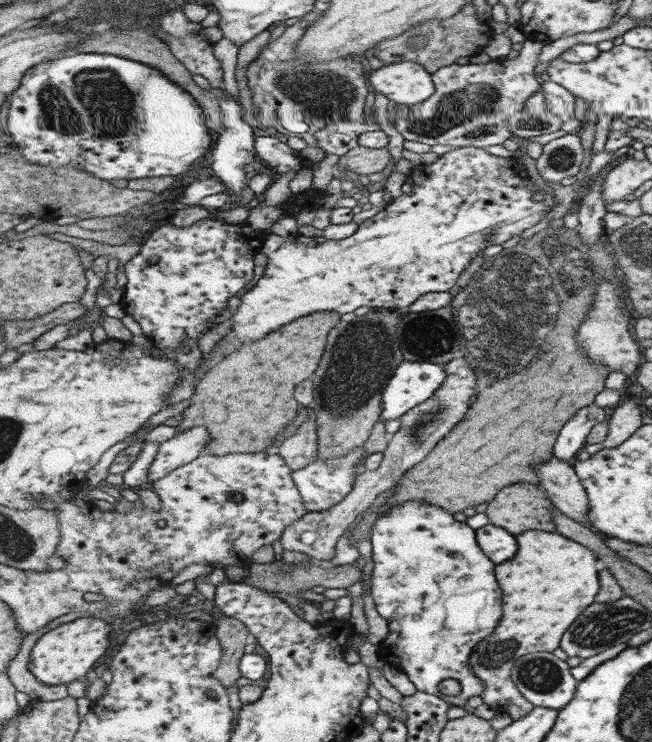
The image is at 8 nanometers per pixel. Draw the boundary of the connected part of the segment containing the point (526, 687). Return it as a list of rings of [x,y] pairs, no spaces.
[[[533,652],[519,658],[513,668],[512,680],[535,707],[551,708],[557,711],[561,711],[575,699],[579,684],[572,674],[572,668],[567,666],[567,662],[559,660],[551,652]]]

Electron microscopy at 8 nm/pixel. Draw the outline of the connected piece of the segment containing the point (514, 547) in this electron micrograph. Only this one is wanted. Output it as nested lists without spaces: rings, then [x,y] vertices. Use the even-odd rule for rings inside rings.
[[[489,523],[484,527],[476,530],[479,546],[483,546],[485,554],[489,558],[495,558],[497,564],[511,560],[517,550],[519,550],[519,542],[514,534],[509,534],[506,528],[495,526]]]

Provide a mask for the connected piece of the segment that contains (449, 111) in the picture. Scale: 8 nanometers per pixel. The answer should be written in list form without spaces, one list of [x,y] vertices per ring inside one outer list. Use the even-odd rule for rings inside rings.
[[[526,39],[523,47],[519,51],[516,59],[491,59],[489,63],[466,65],[452,64],[445,66],[433,73],[436,93],[425,102],[414,105],[414,114],[409,119],[399,119],[393,122],[393,125],[404,139],[415,140],[429,146],[466,147],[476,146],[485,148],[493,144],[503,144],[509,140],[513,134],[507,128],[507,114],[500,114],[501,110],[523,110],[527,98],[531,98],[539,89],[542,88],[542,82],[538,80],[535,74],[535,66],[539,66],[539,54],[543,50],[544,41],[534,41]]]

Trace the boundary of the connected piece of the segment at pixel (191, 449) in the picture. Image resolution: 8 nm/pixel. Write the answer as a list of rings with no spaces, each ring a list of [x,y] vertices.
[[[197,426],[195,430],[176,433],[173,438],[160,444],[155,462],[150,468],[148,486],[199,458],[209,443],[209,430],[205,426]]]

